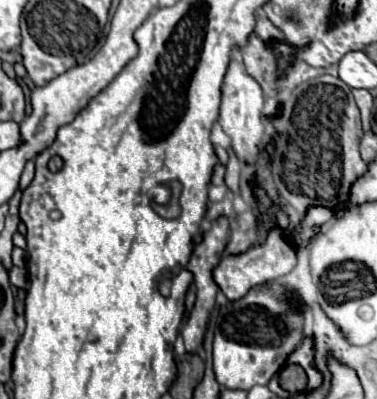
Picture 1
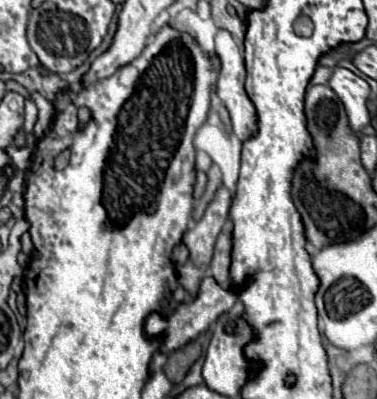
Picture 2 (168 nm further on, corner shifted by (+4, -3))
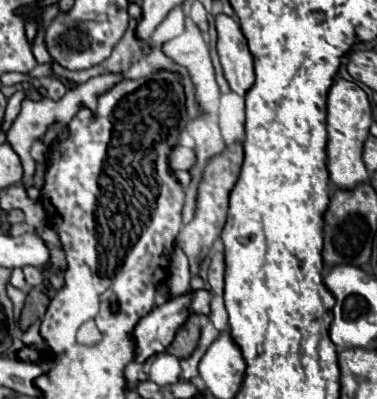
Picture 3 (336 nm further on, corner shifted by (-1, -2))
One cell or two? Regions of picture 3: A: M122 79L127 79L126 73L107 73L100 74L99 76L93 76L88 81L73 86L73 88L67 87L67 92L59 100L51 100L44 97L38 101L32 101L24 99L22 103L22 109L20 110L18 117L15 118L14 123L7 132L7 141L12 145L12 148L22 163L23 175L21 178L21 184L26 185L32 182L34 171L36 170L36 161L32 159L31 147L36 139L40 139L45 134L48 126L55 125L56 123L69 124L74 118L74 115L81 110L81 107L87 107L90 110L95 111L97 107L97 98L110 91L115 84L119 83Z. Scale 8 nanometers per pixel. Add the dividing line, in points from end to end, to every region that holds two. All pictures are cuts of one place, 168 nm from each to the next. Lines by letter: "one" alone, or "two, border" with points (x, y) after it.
A: one

